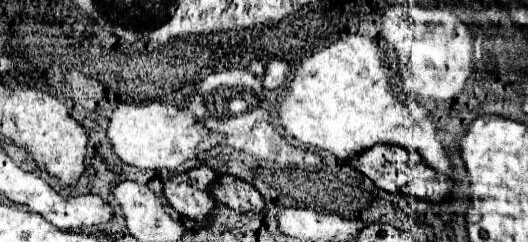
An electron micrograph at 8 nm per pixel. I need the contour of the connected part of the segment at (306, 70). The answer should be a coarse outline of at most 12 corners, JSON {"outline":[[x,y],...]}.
{"outline":[[348,35],[300,63],[280,125],[346,161],[378,143],[450,157],[398,101],[384,47]]}

